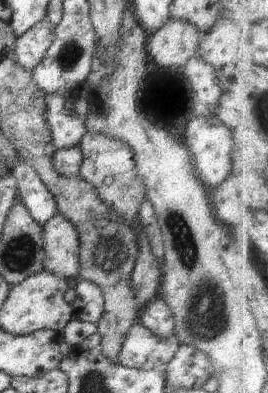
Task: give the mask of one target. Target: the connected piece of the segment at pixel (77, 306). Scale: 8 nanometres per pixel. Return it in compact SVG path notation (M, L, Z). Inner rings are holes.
M76 280L74 283L76 299L73 308L74 318L97 323L104 312L104 297L98 286L90 281Z

